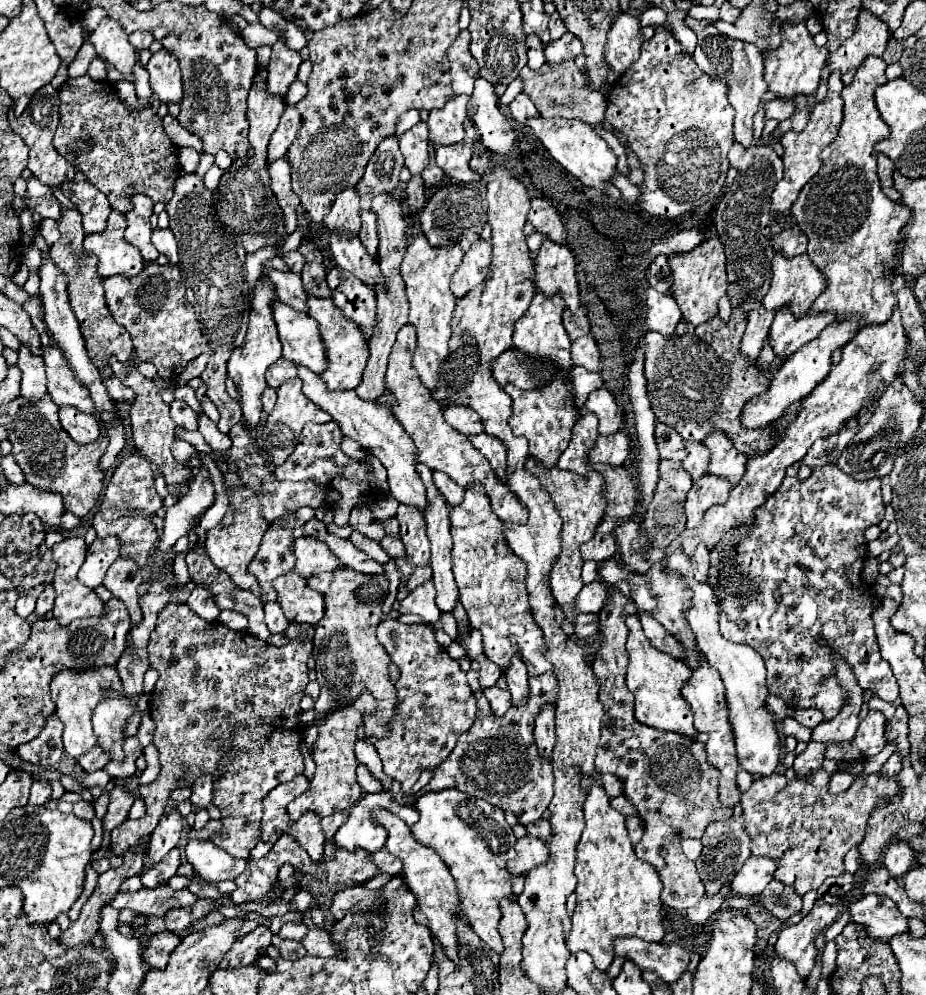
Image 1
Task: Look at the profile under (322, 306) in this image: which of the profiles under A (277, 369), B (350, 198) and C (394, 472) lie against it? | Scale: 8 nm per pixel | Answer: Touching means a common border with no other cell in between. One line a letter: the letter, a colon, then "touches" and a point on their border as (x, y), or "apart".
A: apart
B: apart
C: touches (331, 389)

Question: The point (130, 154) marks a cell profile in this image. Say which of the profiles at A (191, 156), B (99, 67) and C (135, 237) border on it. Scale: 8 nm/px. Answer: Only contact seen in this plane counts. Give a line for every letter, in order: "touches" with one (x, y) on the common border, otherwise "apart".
A: touches (178, 161)
B: touches (94, 79)
C: touches (133, 195)

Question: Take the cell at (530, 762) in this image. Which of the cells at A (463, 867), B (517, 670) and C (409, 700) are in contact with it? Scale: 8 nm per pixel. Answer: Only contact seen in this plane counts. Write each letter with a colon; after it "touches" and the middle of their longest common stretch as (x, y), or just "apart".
A: touches (467, 795)
B: touches (527, 695)
C: touches (456, 741)

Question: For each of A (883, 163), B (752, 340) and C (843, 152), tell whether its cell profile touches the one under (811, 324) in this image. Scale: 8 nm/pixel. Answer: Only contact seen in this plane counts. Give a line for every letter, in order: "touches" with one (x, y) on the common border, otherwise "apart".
A: apart
B: touches (769, 326)
C: touches (823, 313)

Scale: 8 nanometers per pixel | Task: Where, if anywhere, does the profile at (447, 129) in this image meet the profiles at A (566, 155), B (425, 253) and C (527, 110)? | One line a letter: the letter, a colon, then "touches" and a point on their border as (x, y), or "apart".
A: apart
B: apart
C: apart

